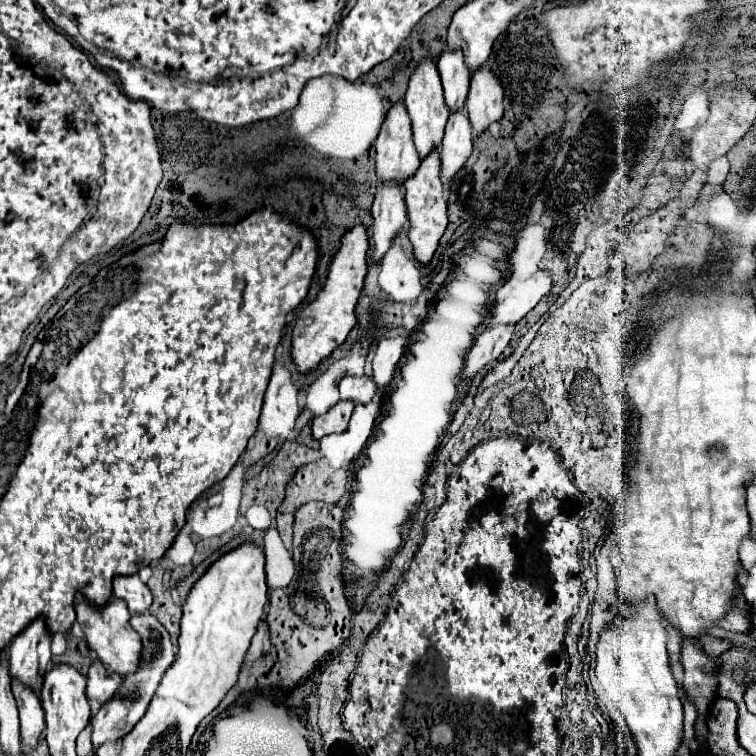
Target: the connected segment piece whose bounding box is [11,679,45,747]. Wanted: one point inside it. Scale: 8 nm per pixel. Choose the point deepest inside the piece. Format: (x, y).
(31, 715)

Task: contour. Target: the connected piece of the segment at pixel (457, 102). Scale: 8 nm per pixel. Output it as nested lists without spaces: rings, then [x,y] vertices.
[[[443,49],[437,67],[443,81],[447,107],[461,109],[465,105],[471,81],[471,71],[463,65],[463,53],[459,53],[459,49]]]

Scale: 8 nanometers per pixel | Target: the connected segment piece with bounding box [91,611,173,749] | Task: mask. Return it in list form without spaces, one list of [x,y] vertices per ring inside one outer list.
[[[149,611],[139,613],[139,615],[131,615],[131,627],[141,635],[141,641],[143,641],[143,665],[139,665],[139,671],[131,673],[131,677],[123,677],[119,693],[115,693],[115,697],[111,701],[107,701],[107,705],[101,705],[101,709],[93,715],[93,719],[91,719],[91,725],[93,725],[91,741],[93,741],[95,749],[101,743],[115,741],[133,729],[133,725],[145,715],[149,701],[151,701],[153,693],[157,691],[157,685],[159,685],[163,673],[173,663],[171,637],[169,637],[167,629],[159,623],[157,617],[153,617]]]

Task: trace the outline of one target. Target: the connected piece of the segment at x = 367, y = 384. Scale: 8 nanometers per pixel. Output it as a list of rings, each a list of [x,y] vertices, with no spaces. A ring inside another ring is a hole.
[[[367,375],[363,377],[343,377],[339,383],[339,397],[351,399],[355,403],[369,403],[375,395],[375,381]]]

